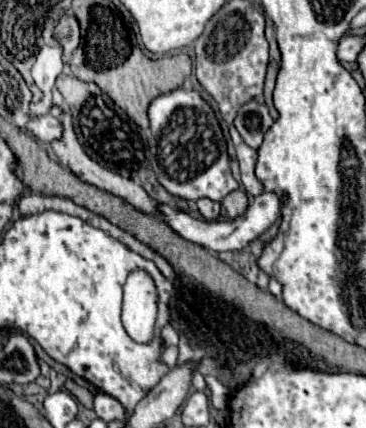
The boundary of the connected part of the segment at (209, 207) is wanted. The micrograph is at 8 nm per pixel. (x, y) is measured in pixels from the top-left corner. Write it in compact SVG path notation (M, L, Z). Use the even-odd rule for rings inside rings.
M199 199L197 201L197 209L199 209L201 217L207 219L207 221L219 219L219 203L215 203L211 199Z

